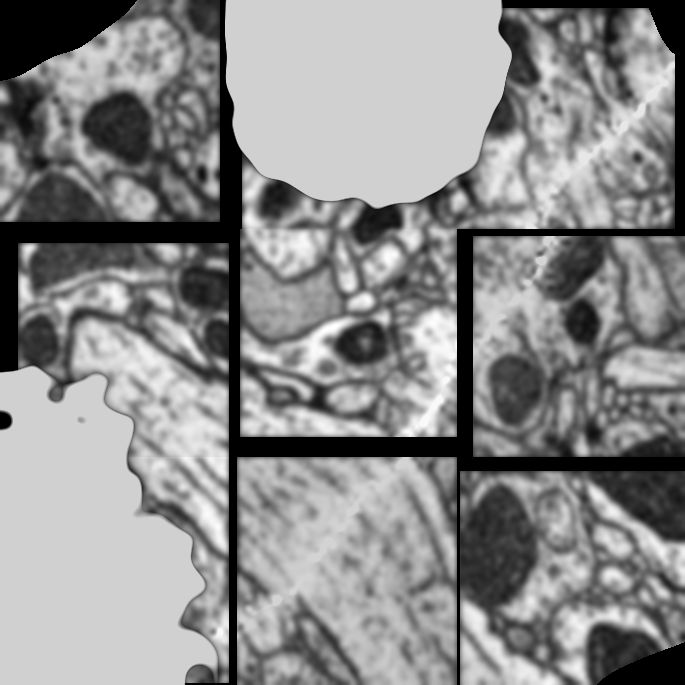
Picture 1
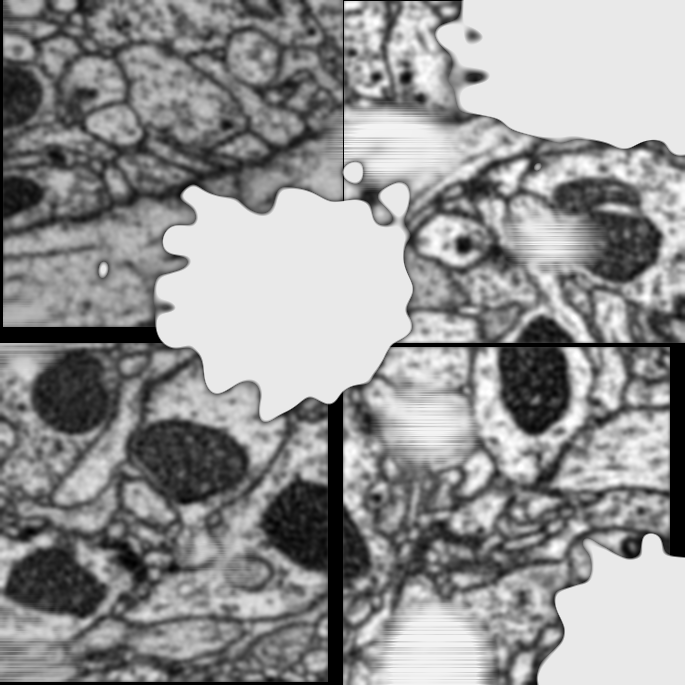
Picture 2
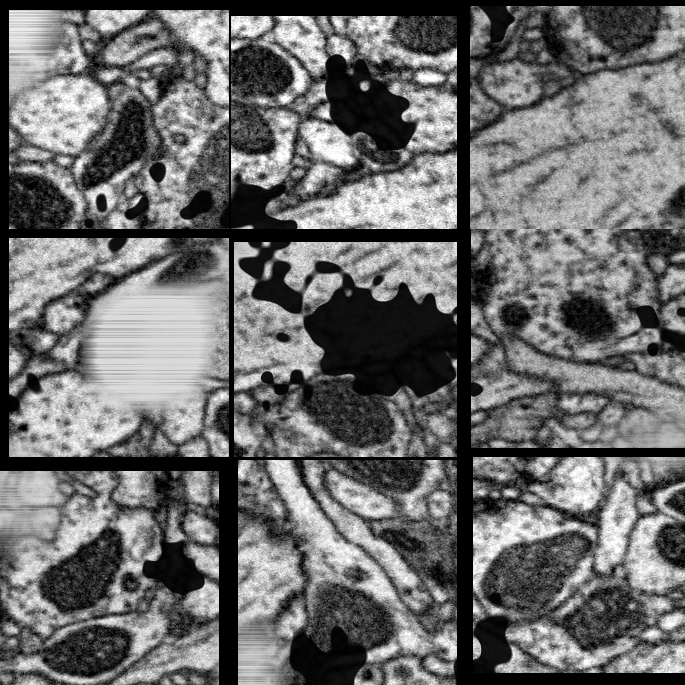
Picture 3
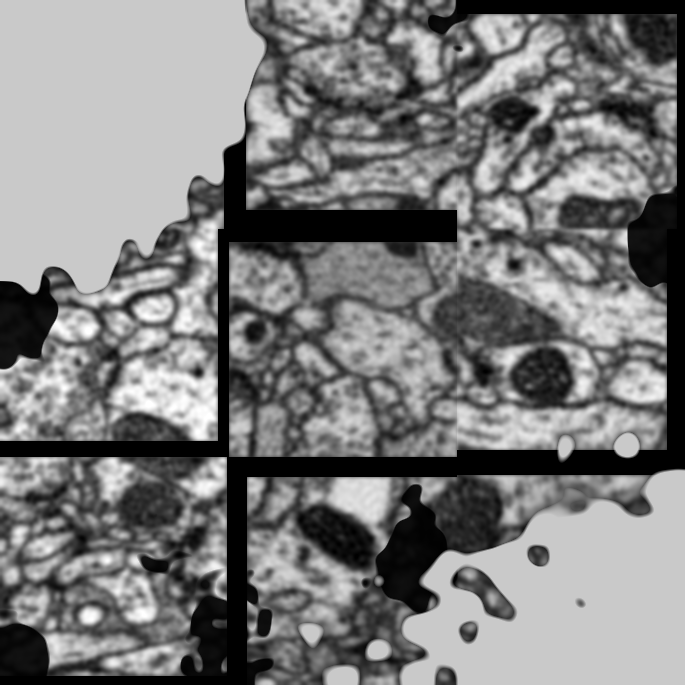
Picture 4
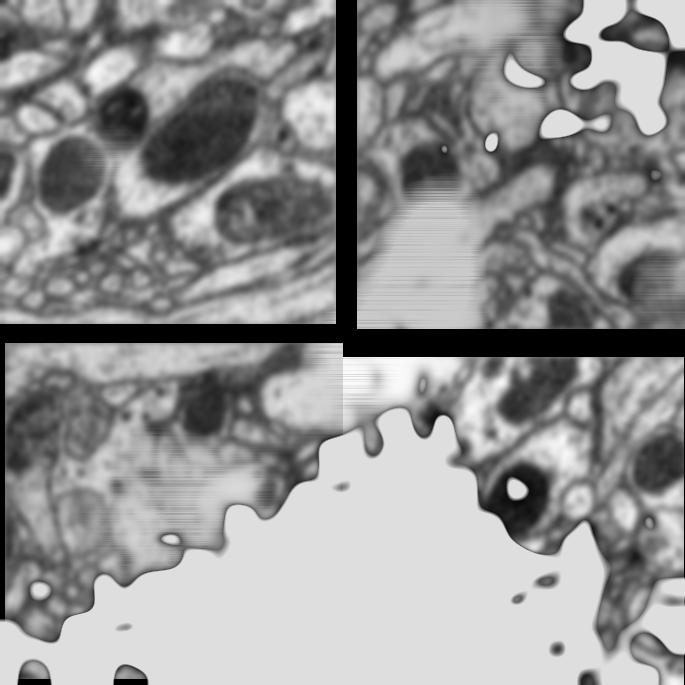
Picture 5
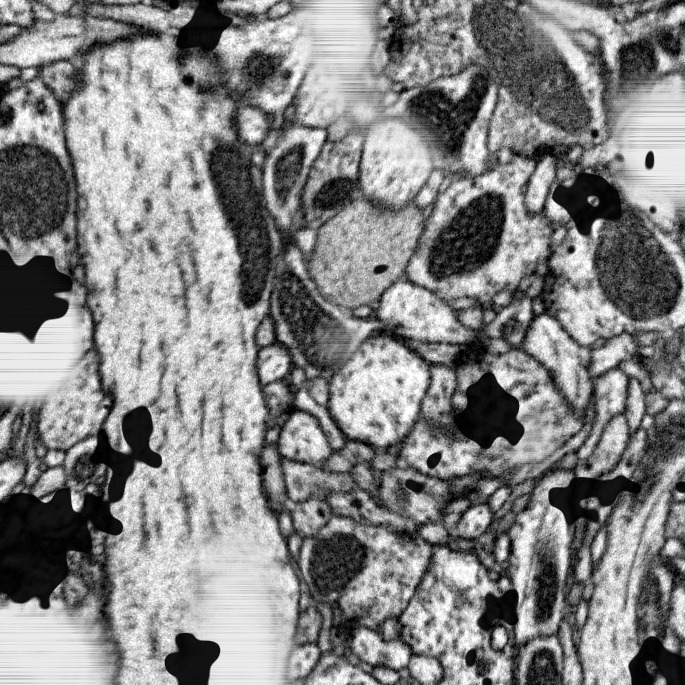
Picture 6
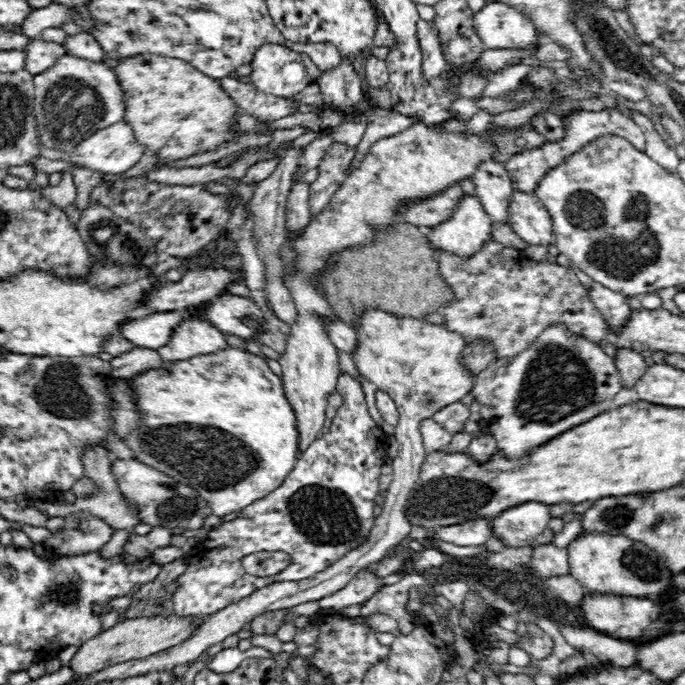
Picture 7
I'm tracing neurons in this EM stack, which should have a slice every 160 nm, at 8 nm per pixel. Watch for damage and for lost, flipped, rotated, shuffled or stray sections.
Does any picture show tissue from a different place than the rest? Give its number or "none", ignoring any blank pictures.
5

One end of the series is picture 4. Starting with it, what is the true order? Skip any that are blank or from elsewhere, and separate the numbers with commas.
4, 7, 2, 1, 3, 6

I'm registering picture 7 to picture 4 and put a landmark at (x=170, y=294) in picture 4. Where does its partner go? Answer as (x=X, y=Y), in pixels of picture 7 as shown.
(x=152, y=315)

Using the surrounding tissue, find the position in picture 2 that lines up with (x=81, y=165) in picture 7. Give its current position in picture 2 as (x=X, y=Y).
(x=98, y=145)

